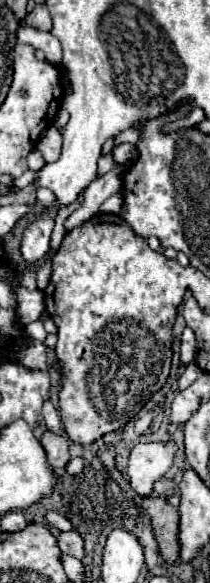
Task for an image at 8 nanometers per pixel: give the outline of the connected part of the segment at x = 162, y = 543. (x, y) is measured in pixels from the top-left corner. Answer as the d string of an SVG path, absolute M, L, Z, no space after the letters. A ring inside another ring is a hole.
M134 498L134 502L150 516L154 536L160 548L160 556L166 564L176 564L180 560L180 540L178 540L178 510L172 508L164 498Z

